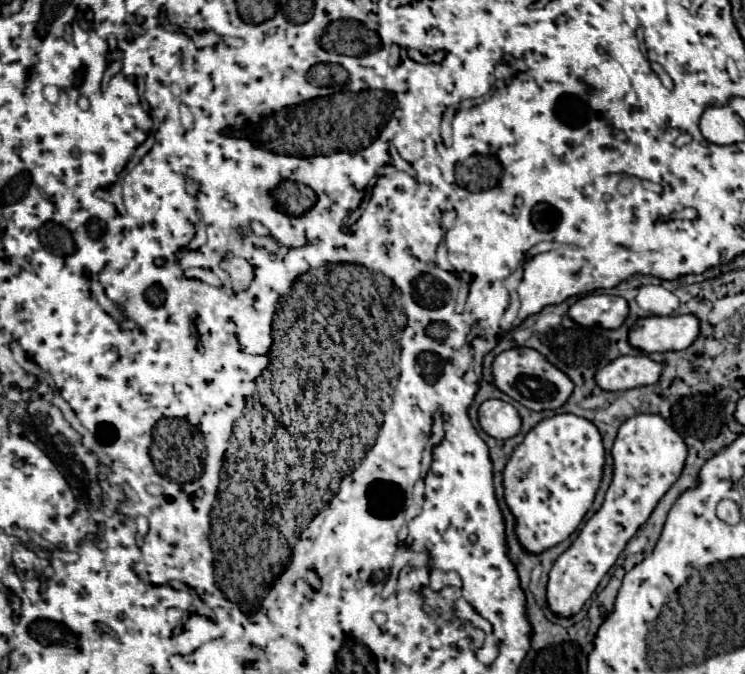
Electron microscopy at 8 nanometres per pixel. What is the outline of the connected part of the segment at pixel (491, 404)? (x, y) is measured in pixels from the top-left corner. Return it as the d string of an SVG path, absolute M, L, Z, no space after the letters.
M485 400L479 406L479 424L489 436L505 440L519 432L521 418L519 412L509 402Z

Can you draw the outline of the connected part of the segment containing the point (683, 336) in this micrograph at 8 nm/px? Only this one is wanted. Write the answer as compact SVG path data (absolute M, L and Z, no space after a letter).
M647 316L629 332L629 344L647 354L685 350L699 334L699 320L687 316Z

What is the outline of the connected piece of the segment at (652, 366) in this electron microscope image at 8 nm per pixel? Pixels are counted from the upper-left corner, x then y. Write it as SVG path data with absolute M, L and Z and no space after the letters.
M619 356L595 372L595 384L607 392L619 392L655 384L659 374L661 364L647 356Z

